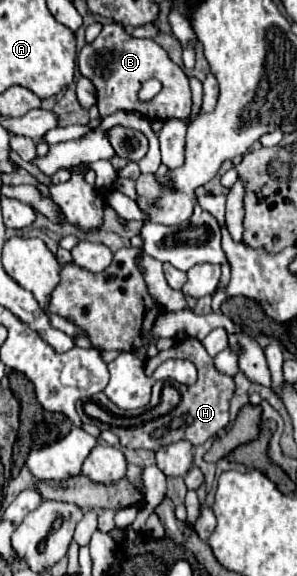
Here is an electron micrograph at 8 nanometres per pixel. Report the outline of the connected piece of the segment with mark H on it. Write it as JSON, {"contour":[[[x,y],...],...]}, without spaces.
{"contour":[[[185,337],[185,339],[177,341],[169,351],[157,353],[157,357],[153,357],[153,359],[147,361],[145,373],[151,375],[159,363],[163,363],[167,359],[173,359],[173,357],[187,359],[187,361],[191,361],[197,367],[199,377],[197,377],[195,385],[179,385],[181,403],[169,415],[161,415],[155,421],[149,421],[149,423],[145,423],[141,427],[135,427],[135,435],[131,435],[131,437],[119,437],[119,441],[121,441],[123,447],[157,451],[163,445],[177,443],[181,439],[185,439],[193,447],[197,447],[197,445],[205,443],[207,439],[217,437],[227,427],[227,423],[231,419],[231,415],[229,415],[229,403],[231,403],[233,395],[235,395],[235,381],[233,381],[233,377],[217,371],[215,365],[213,365],[213,357],[207,355],[205,347],[197,339],[193,339],[193,337]]]}

